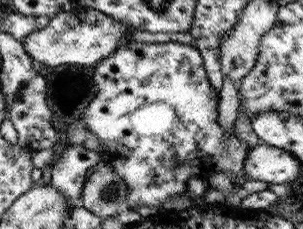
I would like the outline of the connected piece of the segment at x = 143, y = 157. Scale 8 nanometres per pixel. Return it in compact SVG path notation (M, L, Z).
M174 41L165 43L129 42L127 44L121 44L114 49L114 52L109 57L105 57L105 59L95 64L93 81L95 85L95 97L93 97L93 100L85 107L85 110L79 114L77 120L83 121L83 125L87 127L87 130L93 132L96 135L95 137L101 141L103 152L99 154L100 160L105 164L113 166L112 170L117 172L118 178L126 183L128 187L128 194L126 195L127 206L131 206L134 209L136 205L144 205L161 210L162 203L166 199L186 190L186 179L189 179L191 176L197 176L198 178L206 180L209 175L224 173L229 178L230 175L233 174L239 179L250 180L242 172L242 165L243 161L245 161L247 151L251 148L248 148L246 145L241 145L233 132L231 136L222 135L222 131L224 130L222 130L216 122L219 94L211 88L209 78L207 78L206 71L202 64L201 56L195 49L195 46Z

